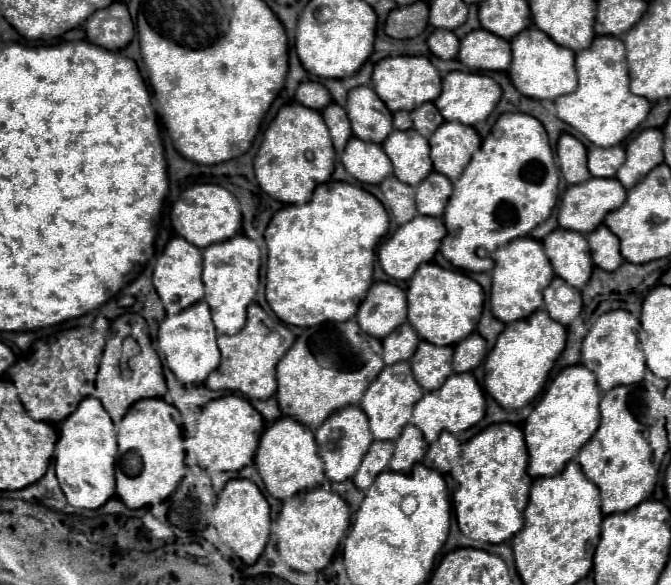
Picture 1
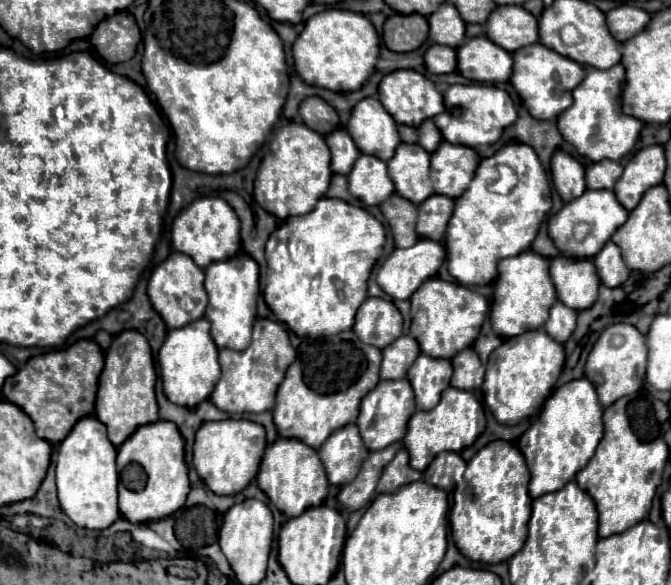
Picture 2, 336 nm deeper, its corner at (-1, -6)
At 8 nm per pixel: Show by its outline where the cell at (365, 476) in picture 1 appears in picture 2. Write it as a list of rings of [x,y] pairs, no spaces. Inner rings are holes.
[[[393,443],[391,447],[385,447],[383,451],[369,453],[369,457],[363,461],[363,467],[361,467],[359,475],[351,483],[341,487],[341,491],[337,495],[337,501],[341,503],[341,507],[347,513],[357,511],[357,509],[361,509],[363,505],[369,503],[369,499],[375,493],[375,487],[377,487],[377,481],[381,477],[383,467],[395,457],[395,453],[399,449],[401,449],[401,443]]]

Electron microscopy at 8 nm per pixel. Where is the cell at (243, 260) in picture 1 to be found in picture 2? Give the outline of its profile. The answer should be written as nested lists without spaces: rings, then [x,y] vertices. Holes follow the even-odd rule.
[[[243,253],[219,263],[211,263],[205,269],[205,289],[208,305],[205,317],[211,323],[211,337],[219,349],[243,351],[251,343],[251,329],[257,315],[257,297],[259,297],[259,267],[257,263]]]

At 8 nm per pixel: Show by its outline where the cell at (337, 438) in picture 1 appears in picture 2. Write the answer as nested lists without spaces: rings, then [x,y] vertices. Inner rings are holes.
[[[355,425],[335,431],[319,449],[319,457],[323,459],[323,467],[331,485],[351,483],[367,455],[369,451],[363,447],[359,429]]]

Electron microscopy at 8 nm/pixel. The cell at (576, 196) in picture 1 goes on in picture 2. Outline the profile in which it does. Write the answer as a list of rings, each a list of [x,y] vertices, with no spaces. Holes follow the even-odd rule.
[[[587,189],[579,199],[563,205],[563,209],[549,219],[549,237],[561,255],[571,259],[595,257],[611,235],[627,221],[627,209],[615,199],[613,191],[591,191]]]

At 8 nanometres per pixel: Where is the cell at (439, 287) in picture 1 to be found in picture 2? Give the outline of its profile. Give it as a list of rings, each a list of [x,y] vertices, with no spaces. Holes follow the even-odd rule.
[[[439,277],[427,279],[427,283],[423,283],[415,295],[411,295],[410,302],[413,319],[411,335],[417,339],[421,351],[435,359],[453,359],[459,351],[471,347],[489,309],[489,303],[483,295]]]

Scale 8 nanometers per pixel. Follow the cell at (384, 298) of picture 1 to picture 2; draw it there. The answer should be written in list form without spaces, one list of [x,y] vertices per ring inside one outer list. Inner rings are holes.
[[[369,297],[363,301],[353,325],[359,341],[377,349],[383,349],[391,345],[397,337],[401,337],[401,329],[403,317],[399,309],[391,301],[377,297]]]

